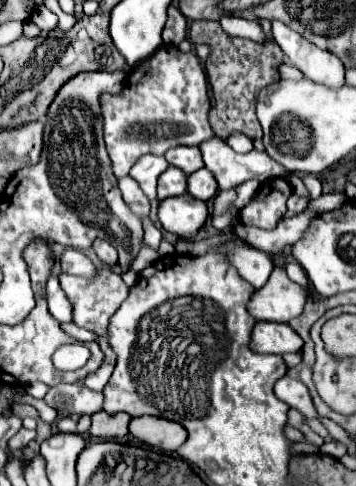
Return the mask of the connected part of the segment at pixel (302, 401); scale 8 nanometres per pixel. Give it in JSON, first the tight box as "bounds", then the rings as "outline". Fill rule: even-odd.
{"bounds":[274,376,318,418],"outline":[[[290,376],[280,378],[274,386],[274,394],[278,400],[286,402],[290,408],[300,410],[308,418],[318,418],[314,404],[312,404],[312,398],[308,394],[308,388],[302,382],[298,382],[296,378],[290,378]]]}

